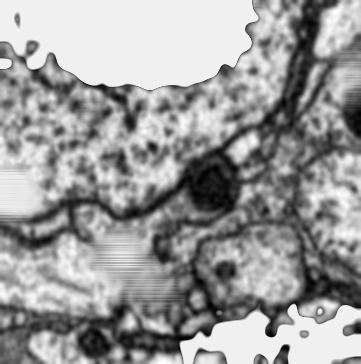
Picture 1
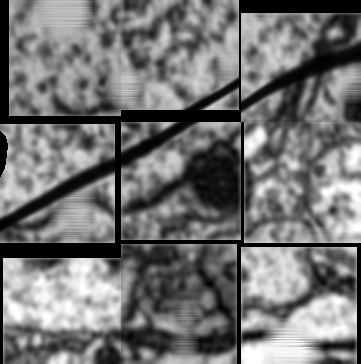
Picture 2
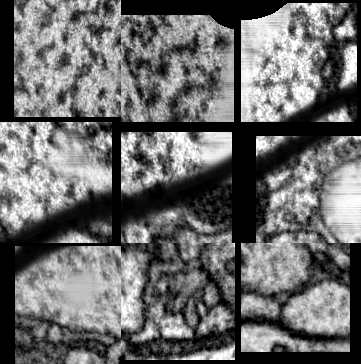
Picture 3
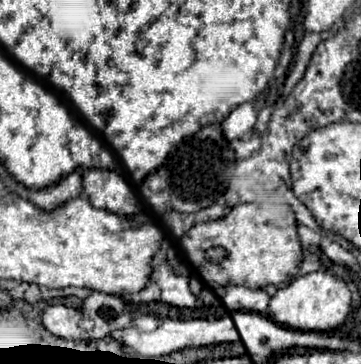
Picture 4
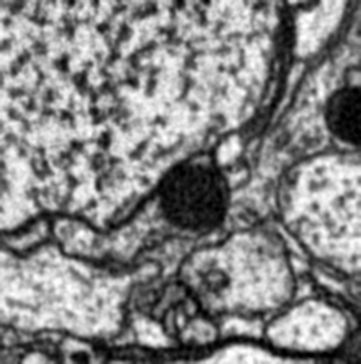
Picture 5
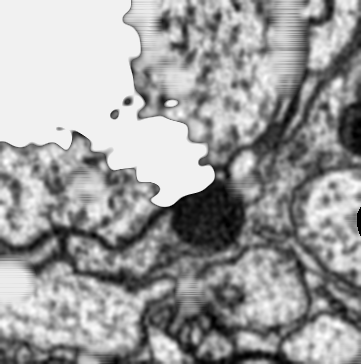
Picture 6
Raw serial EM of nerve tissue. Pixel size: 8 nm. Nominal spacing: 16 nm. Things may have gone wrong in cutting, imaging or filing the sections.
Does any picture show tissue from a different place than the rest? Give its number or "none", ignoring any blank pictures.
none

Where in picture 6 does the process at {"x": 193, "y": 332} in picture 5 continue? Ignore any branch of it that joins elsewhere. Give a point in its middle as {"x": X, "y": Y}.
{"x": 216, "y": 346}

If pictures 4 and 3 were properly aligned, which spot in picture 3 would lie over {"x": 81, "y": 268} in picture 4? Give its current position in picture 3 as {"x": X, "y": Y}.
{"x": 102, "y": 312}

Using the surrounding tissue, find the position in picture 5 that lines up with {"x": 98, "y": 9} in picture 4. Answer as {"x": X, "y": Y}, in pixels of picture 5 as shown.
{"x": 91, "y": 37}

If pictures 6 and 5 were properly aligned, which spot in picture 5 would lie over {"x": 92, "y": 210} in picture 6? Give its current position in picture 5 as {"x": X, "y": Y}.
{"x": 79, "y": 194}

